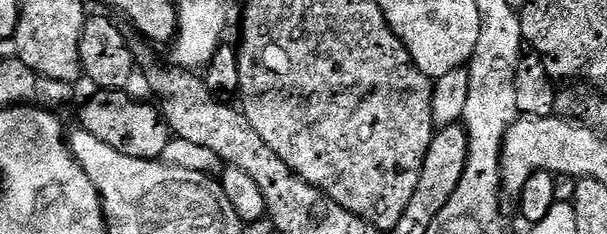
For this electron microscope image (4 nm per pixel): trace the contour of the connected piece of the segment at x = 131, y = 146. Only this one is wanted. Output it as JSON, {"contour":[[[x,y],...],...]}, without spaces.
{"contour":[[[96,90],[93,93],[80,112],[83,131],[94,134],[94,138],[106,142],[106,146],[114,146],[114,150],[130,158],[160,160],[163,157],[166,146],[174,137],[164,113],[155,103],[143,104],[127,96],[129,93],[124,90]]]}

